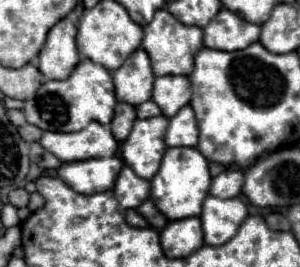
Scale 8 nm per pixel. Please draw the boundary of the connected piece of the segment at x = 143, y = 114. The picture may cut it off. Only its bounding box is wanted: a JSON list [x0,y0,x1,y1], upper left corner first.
[136,100,162,118]

